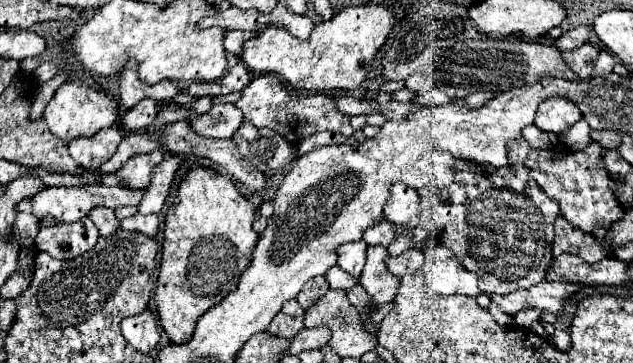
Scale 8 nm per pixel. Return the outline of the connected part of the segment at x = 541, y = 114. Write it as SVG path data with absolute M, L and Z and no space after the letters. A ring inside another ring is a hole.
M547 98L539 104L535 112L535 126L543 132L559 134L567 128L571 128L575 122L583 118L581 110L575 106L575 102L567 98Z

